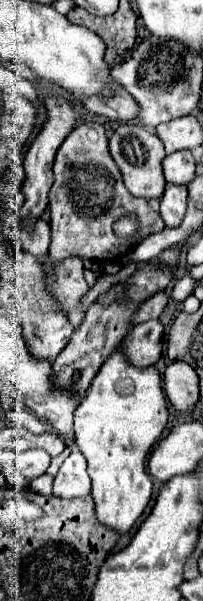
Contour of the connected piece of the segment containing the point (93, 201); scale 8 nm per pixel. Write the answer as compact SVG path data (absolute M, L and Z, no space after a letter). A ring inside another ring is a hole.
M84 122L76 126L58 148L54 162L54 184L50 188L50 260L56 262L76 254L98 262L122 258L130 248L134 248L136 240L122 240L114 236L112 222L126 212L134 212L140 218L142 236L164 228L164 220L150 208L148 200L136 198L126 190L118 166L108 152L106 130L98 122Z

